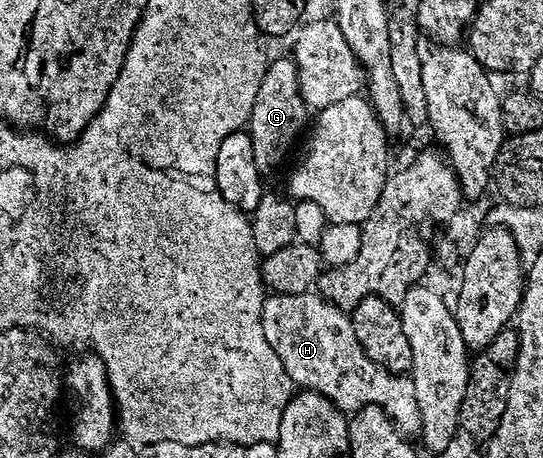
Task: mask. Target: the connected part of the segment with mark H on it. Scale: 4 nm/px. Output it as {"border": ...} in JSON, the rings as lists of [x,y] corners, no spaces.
{"border":[[[317,292],[304,294],[271,293],[262,299],[262,327],[264,340],[272,344],[272,352],[280,356],[280,364],[284,364],[284,372],[292,379],[295,387],[302,390],[314,390],[324,396],[337,410],[353,412],[365,406],[380,406],[394,425],[407,436],[417,435],[420,431],[420,410],[416,408],[416,388],[409,373],[394,374],[377,366],[364,352],[364,348],[356,340],[356,332],[352,332],[352,324],[347,311],[326,301]]]}

